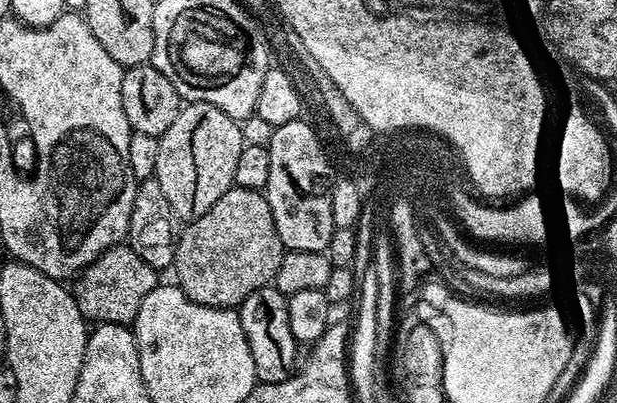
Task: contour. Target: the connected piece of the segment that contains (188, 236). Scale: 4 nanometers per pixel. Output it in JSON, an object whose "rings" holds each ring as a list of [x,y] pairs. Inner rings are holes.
{"rings":[[[232,185],[227,192],[205,213],[200,219],[190,220],[182,228],[175,244],[175,271],[174,282],[194,303],[206,307],[238,308],[239,304],[249,297],[249,293],[263,289],[263,286],[274,280],[277,269],[281,265],[285,248],[279,239],[278,231],[274,225],[273,213],[267,204],[267,197],[258,190],[249,187]]]}

